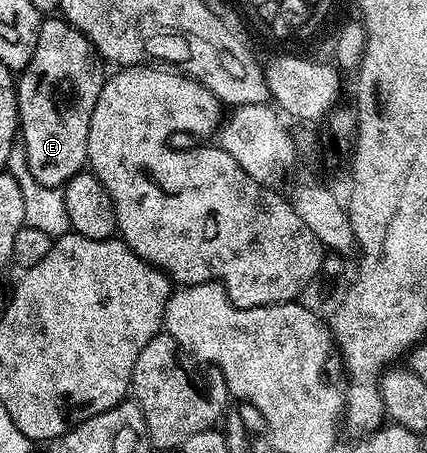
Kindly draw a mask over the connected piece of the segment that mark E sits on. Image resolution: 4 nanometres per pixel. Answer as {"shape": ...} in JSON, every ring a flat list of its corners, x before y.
{"shape":[[48,16,41,21,34,56,16,82,18,130,22,135,24,154,28,157,28,167,38,184,62,188,88,166,90,116,94,116,98,92,102,92,104,87,104,69,105,63,92,47,92,41,82,32,78,32,78,28,74,28,60,16]]}

